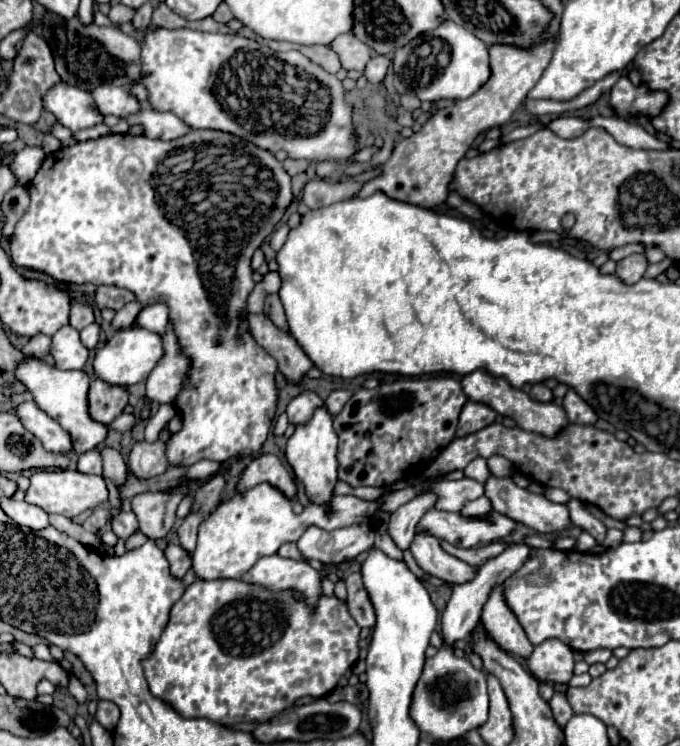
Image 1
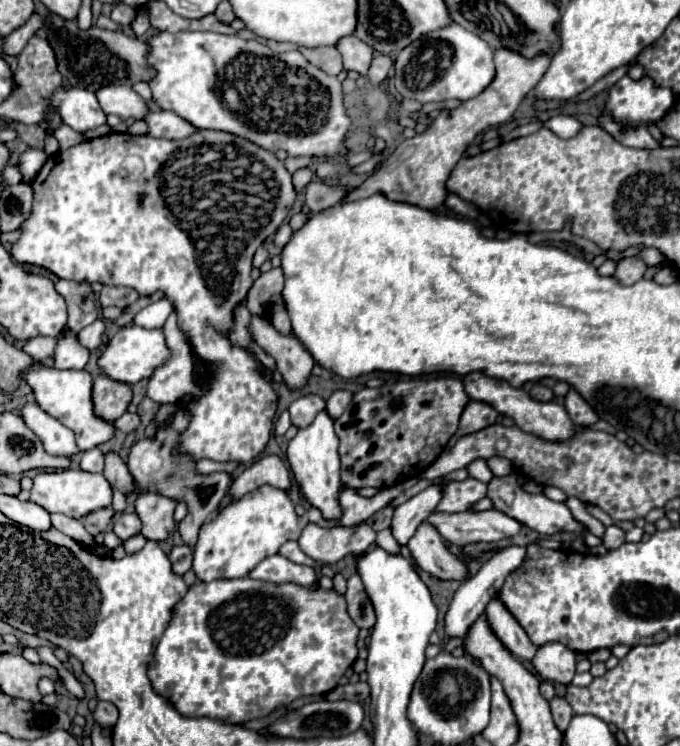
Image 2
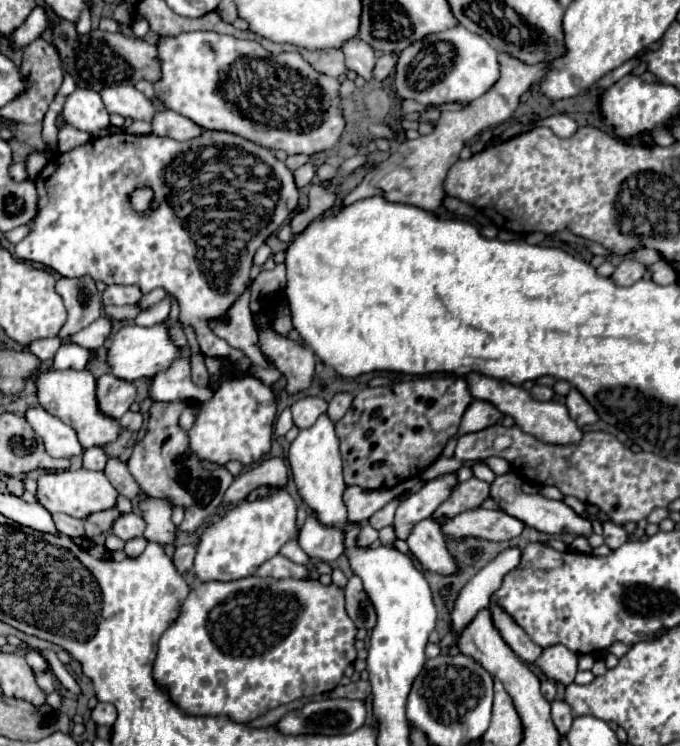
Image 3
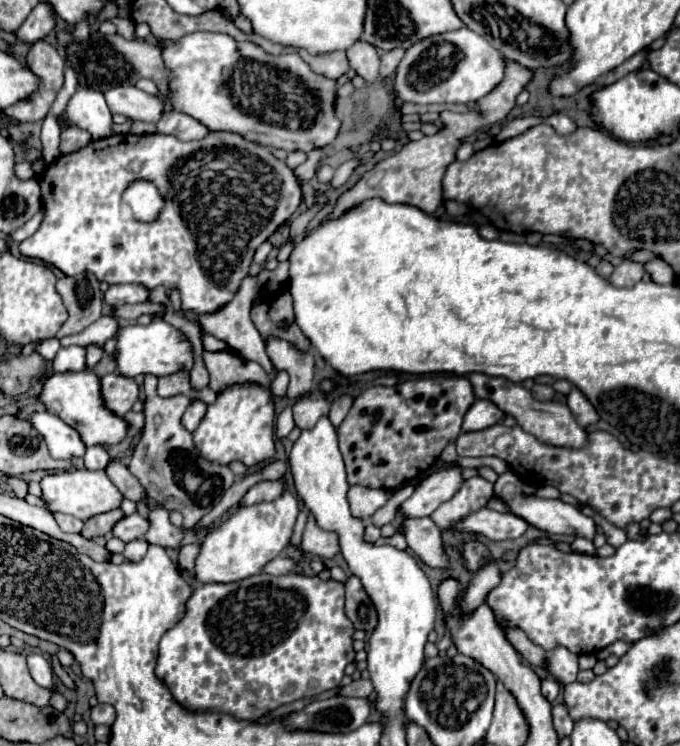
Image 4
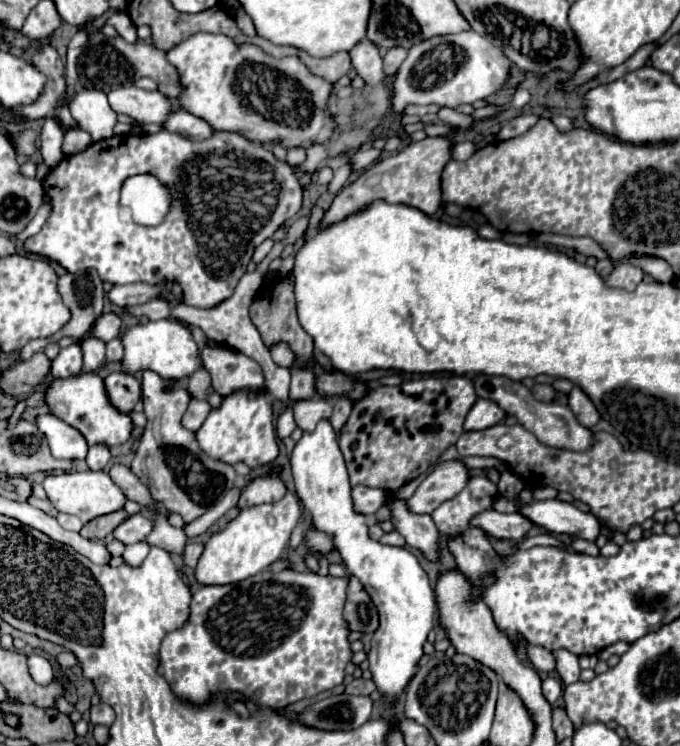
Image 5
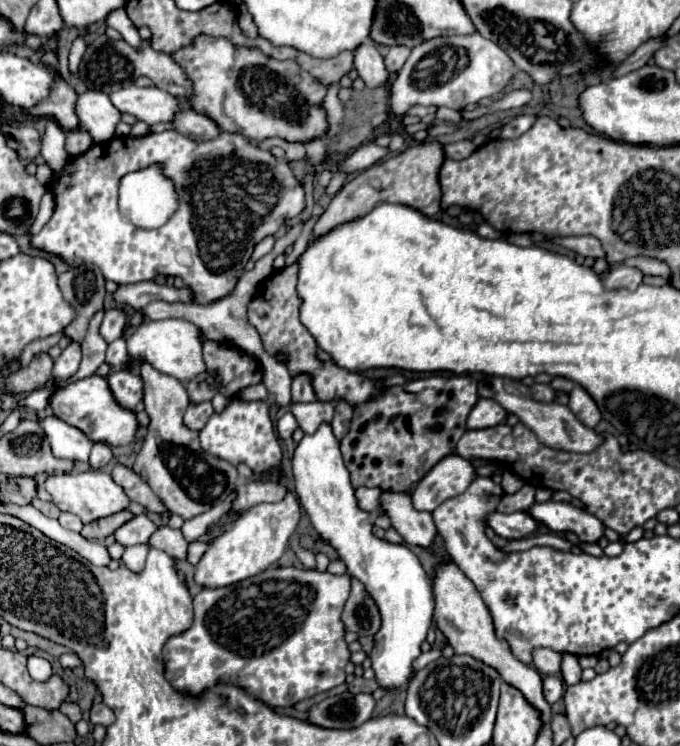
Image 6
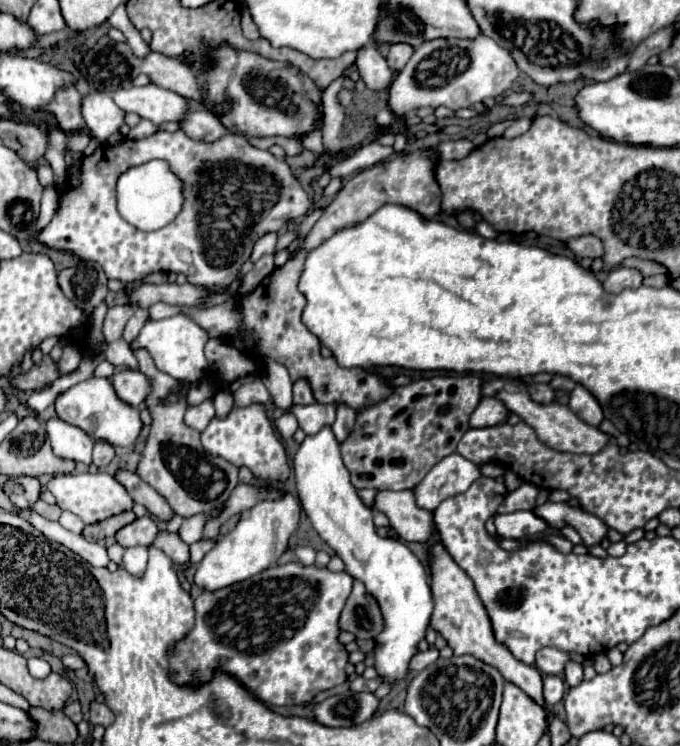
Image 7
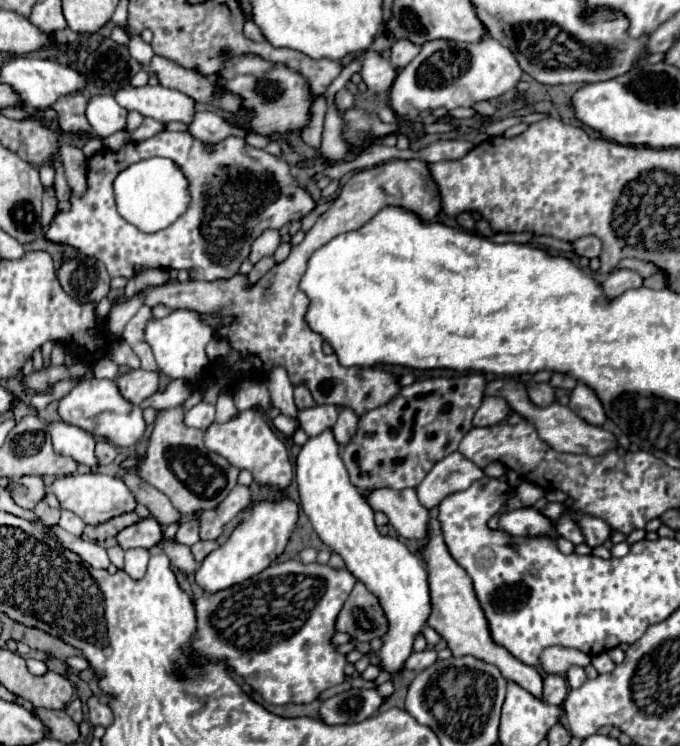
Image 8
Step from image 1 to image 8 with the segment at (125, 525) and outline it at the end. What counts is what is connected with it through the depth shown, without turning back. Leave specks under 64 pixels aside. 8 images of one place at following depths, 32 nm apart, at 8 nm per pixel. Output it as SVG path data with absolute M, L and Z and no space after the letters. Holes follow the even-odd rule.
M146 518L140 524L128 526L128 528L124 528L124 532L120 532L116 536L118 544L124 550L130 550L130 548L150 550L152 546L156 546L160 542L160 538L162 538L162 530L160 530L160 524L154 518Z

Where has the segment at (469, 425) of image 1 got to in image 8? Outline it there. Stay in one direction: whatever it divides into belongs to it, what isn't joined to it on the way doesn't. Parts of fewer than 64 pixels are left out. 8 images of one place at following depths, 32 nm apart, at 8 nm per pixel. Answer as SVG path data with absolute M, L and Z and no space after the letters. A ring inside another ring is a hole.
M486 396L484 404L480 406L480 412L476 412L476 426L494 426L500 424L510 416L512 408L506 402L506 398L500 396Z

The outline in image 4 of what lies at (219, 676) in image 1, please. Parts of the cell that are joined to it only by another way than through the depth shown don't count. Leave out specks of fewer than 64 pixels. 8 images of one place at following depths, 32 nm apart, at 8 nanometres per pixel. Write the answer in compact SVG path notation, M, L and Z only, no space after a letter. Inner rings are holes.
M260 572L240 582L198 586L186 604L186 616L160 640L156 674L168 684L176 702L190 710L222 710L240 720L252 720L278 706L340 686L346 664L354 660L352 634L354 628L344 616L344 582Z

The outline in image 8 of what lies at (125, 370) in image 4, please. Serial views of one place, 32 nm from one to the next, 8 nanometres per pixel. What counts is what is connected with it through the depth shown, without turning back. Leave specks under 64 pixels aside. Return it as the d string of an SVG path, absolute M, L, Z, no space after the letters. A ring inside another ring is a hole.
M174 310L160 320L150 320L146 328L146 340L152 346L156 364L160 372L170 378L184 378L186 382L198 382L208 370L210 360L206 358L206 344L214 338L214 328L204 322L202 314L196 310Z

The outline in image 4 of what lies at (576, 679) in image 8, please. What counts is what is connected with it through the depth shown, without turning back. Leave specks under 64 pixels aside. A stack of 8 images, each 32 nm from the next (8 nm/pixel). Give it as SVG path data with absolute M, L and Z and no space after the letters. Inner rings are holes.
M554 648L548 652L550 668L548 672L562 684L572 684L578 678L578 656L568 652L566 648Z

